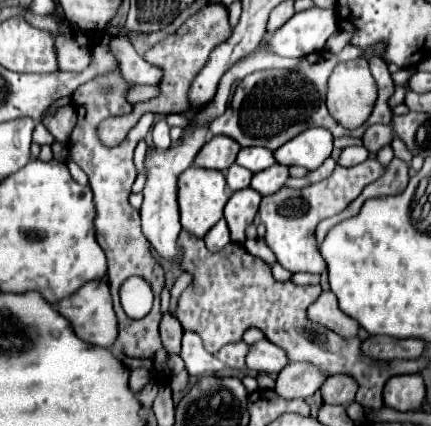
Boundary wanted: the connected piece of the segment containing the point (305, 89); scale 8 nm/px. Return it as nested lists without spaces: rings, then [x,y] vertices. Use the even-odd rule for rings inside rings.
[[[323,49],[303,57],[297,69],[265,69],[247,75],[237,85],[227,111],[209,125],[211,133],[227,135],[241,147],[261,145],[271,151],[275,151],[307,127],[325,127],[333,133],[333,137],[347,135],[345,127],[339,127],[339,123],[325,109],[325,85],[333,67],[341,61],[343,57],[339,53],[333,55]]]

